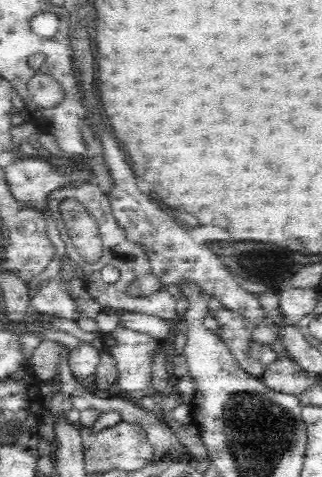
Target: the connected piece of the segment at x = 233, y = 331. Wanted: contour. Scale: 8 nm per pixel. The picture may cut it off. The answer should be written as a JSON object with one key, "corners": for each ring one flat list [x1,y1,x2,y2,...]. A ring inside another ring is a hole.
{"corners":[[208,297,208,313,220,326,220,340,232,352,238,365,251,376,260,378,264,368,250,355,251,331,246,328,244,318,232,313,214,297]]}

